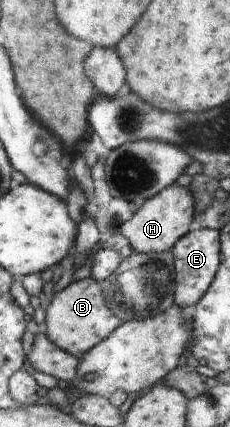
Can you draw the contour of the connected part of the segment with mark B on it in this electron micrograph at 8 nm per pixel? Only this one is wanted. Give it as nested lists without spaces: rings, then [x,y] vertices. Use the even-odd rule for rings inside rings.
[[[93,277],[69,283],[53,298],[46,309],[44,320],[46,337],[61,350],[81,357],[107,338],[121,321],[107,308],[101,286]]]

